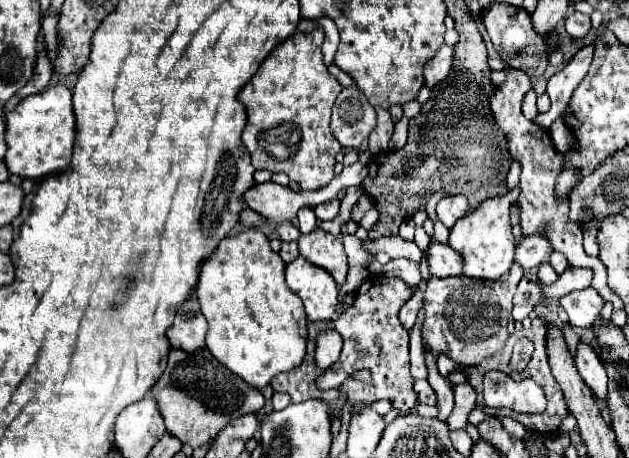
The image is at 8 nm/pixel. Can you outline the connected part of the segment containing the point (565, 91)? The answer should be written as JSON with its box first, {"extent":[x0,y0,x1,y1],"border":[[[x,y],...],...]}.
{"extent":[538,46,594,126],"border":[[[584,46],[566,66],[562,72],[556,72],[550,80],[548,80],[548,88],[546,88],[546,94],[550,96],[552,100],[552,108],[546,112],[546,114],[540,114],[538,116],[538,124],[542,126],[550,126],[552,120],[560,118],[570,102],[570,96],[574,92],[574,88],[584,80],[586,72],[588,72],[588,66],[592,62],[592,52],[594,52],[594,46]]]}

